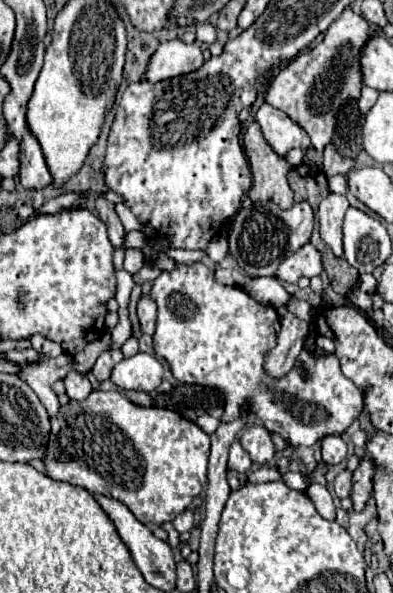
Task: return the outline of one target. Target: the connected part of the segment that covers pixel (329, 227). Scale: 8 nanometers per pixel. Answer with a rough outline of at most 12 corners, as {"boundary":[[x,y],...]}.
{"boundary":[[329,192],[319,204],[321,238],[343,256],[341,224],[349,202]]}

